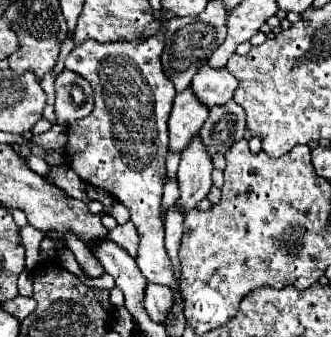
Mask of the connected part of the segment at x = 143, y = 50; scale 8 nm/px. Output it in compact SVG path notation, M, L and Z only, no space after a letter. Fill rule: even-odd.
M163 32L149 36L145 42L113 42L113 44L99 44L99 42L83 42L81 46L73 48L65 58L65 68L83 76L91 88L95 98L95 108L89 116L73 122L67 128L69 136L69 158L67 164L77 172L83 182L99 186L115 196L129 212L131 222L135 224L141 242L137 254L137 266L145 274L149 282L165 284L173 288L175 294L175 308L185 312L185 298L177 286L175 268L171 258L165 250L165 230L163 230L163 214L161 214L161 194L165 184L165 156L167 156L167 120L175 100L173 82L161 70L161 52L163 52Z

